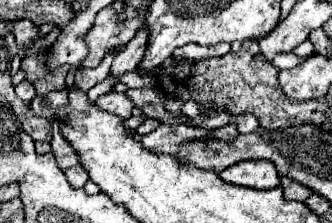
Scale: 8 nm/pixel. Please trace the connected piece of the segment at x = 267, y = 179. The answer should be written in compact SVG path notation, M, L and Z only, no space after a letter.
M248 160L238 162L220 172L220 178L228 184L256 188L256 190L270 190L280 186L280 176L276 166L270 160Z

